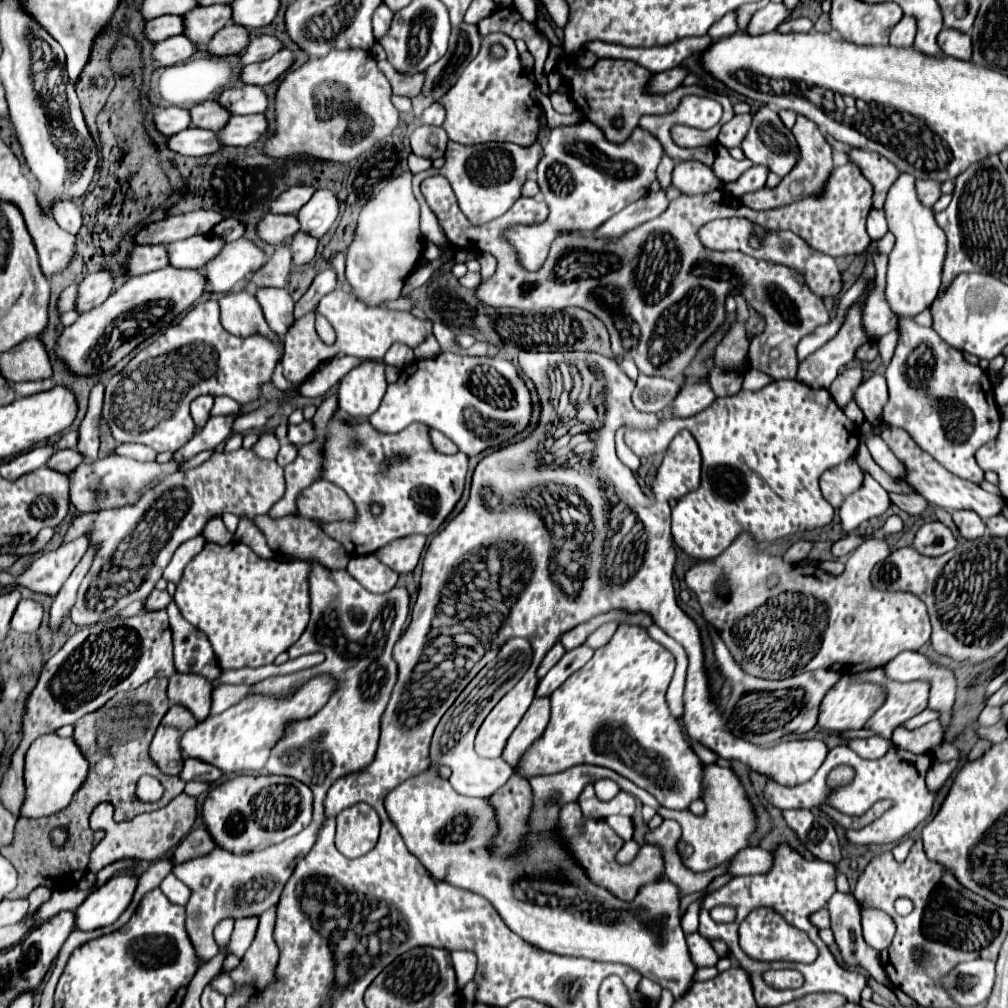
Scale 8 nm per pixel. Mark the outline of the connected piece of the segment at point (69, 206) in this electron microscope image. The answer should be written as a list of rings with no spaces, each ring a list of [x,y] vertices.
[[[60,201],[60,203],[56,203],[54,209],[52,209],[52,217],[56,219],[56,223],[58,223],[64,231],[68,231],[68,233],[72,233],[72,235],[78,235],[78,231],[80,231],[82,225],[84,225],[82,213],[80,213],[80,209],[76,207],[76,203],[72,203],[72,201]]]

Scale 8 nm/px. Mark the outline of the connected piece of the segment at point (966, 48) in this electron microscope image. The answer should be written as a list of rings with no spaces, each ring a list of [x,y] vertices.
[[[942,29],[938,35],[938,45],[944,55],[970,61],[972,59],[972,39],[970,35],[954,29]]]

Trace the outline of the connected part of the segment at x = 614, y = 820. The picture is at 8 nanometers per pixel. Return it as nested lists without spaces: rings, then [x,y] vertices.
[[[612,815],[605,821],[624,841],[633,838],[634,831],[631,818],[622,815]]]

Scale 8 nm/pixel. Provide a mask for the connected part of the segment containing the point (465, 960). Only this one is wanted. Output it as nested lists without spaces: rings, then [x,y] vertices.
[[[454,951],[452,953],[452,965],[456,971],[458,989],[462,989],[476,973],[476,955],[470,951]]]

